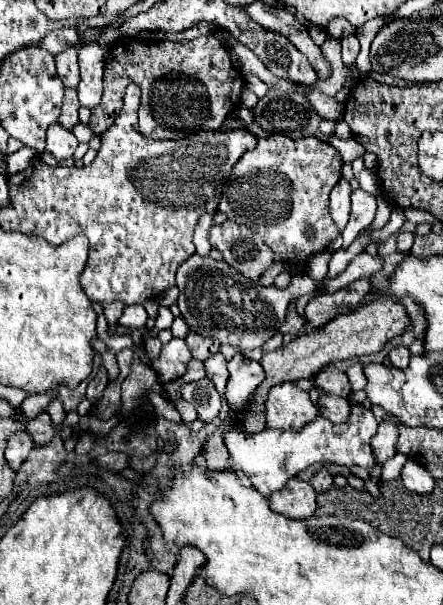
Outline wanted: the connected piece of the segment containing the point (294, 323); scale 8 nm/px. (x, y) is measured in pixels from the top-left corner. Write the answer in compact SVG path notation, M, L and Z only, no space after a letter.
M292 301L290 305L288 305L288 313L286 313L286 321L278 327L278 331L282 333L282 335L286 335L286 333L298 333L300 329L304 327L304 319L298 315L298 311L296 311L296 301Z

